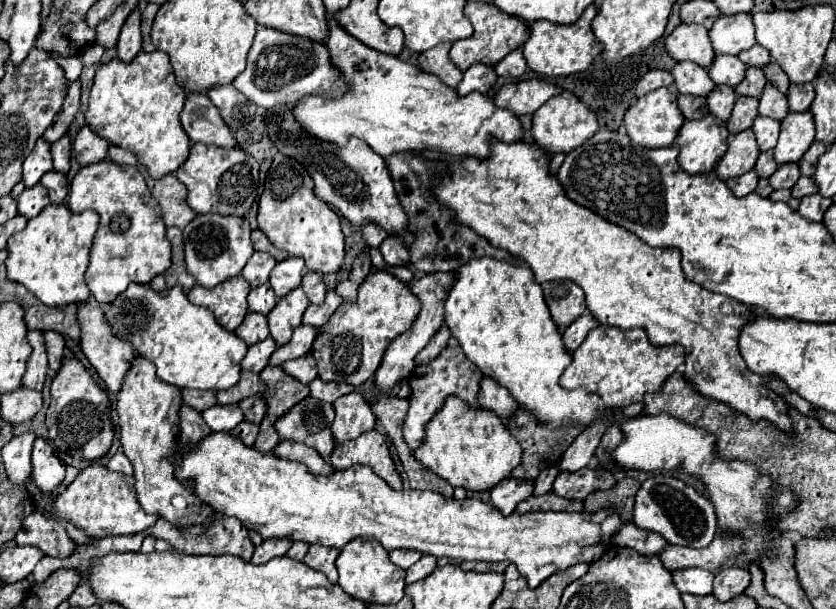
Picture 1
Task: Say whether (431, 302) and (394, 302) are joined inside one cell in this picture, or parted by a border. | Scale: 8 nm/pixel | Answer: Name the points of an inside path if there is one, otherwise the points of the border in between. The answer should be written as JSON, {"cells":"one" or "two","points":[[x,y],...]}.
{"cells":"two","points":[[373,377],[390,343],[393,343],[402,333],[409,331],[420,314],[421,303],[409,287]]}

